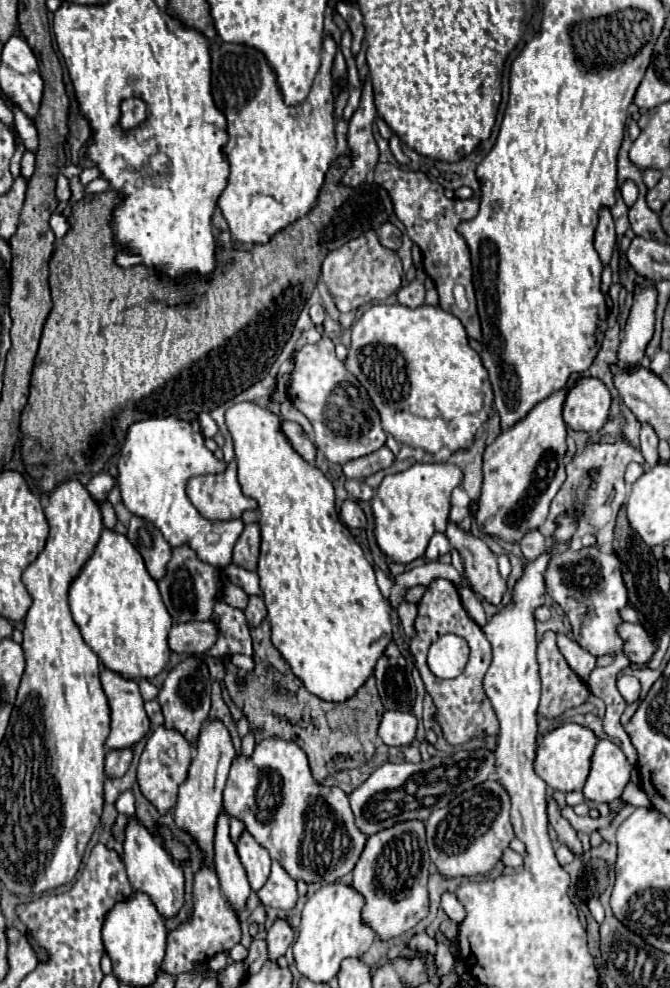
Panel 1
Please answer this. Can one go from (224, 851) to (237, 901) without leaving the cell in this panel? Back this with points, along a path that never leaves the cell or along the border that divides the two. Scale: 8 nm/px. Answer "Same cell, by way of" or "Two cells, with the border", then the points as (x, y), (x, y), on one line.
Same cell, by way of (224, 867), (232, 886)

